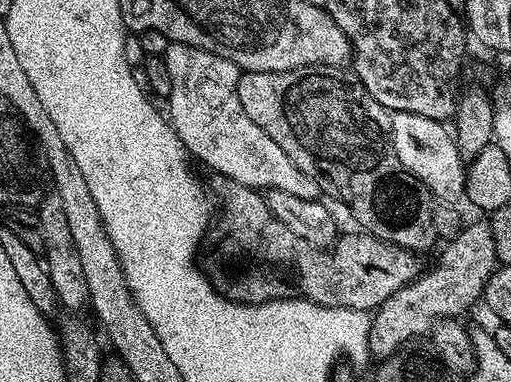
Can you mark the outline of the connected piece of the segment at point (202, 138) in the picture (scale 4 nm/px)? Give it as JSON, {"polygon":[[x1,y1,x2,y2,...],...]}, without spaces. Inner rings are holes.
{"polygon":[[168,42,165,47,162,57,166,68,170,68,172,85,170,96,166,99,166,114,172,129,197,163,205,162,210,169,216,170,212,172,219,177,229,178,252,190,291,192,293,196,298,196,298,200,317,200,321,197,319,182,296,167,294,160,290,160,290,156,286,156,286,152,282,152,282,148,278,148,278,144,274,144,274,140,270,140,270,136,266,136,266,132,262,132,262,128,258,128,250,116,246,116,242,100,238,100,238,80,242,73,239,66,214,52,206,52,185,42]]}

